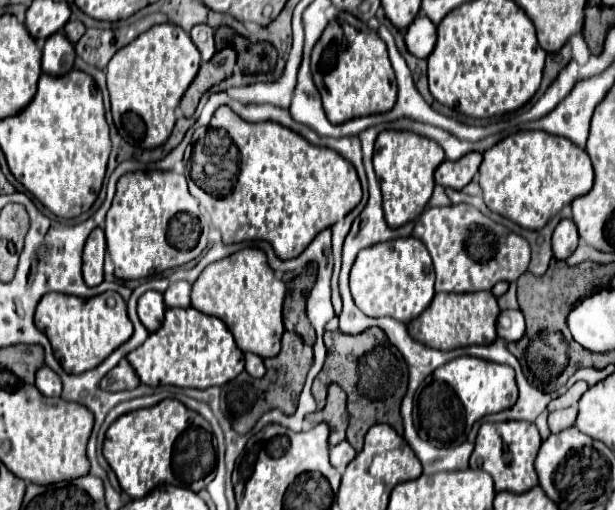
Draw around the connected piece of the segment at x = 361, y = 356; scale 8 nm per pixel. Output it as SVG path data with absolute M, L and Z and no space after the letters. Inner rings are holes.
M372 327L366 329L358 335L346 335L342 331L326 331L324 333L324 343L328 349L326 363L318 377L314 379L312 385L312 395L322 407L322 395L326 393L330 383L338 383L346 395L348 395L348 443L356 449L362 451L364 435L366 431L376 425L376 423L390 423L400 435L402 435L402 417L400 417L400 403L406 393L408 385L408 373L406 373L406 363L400 355L400 351L388 341L382 329Z

